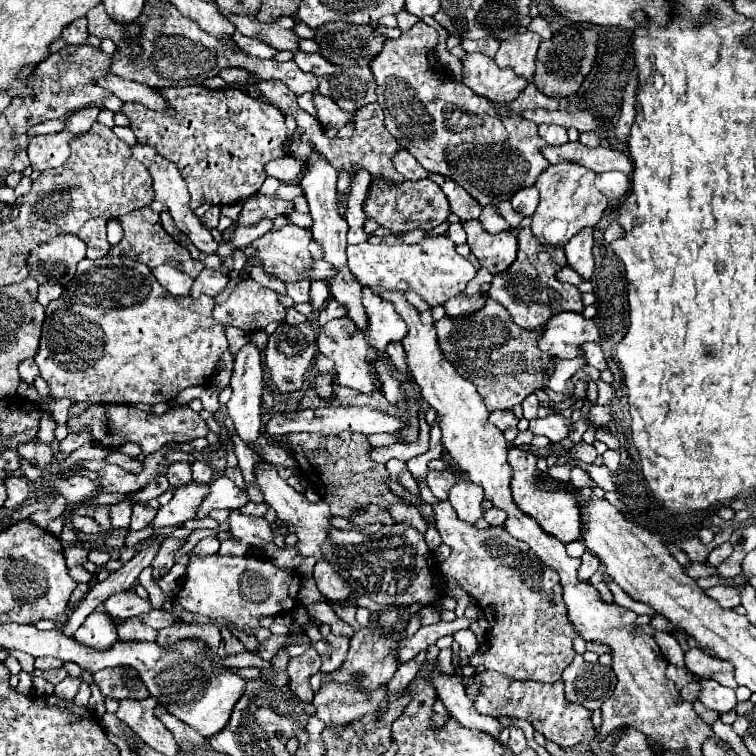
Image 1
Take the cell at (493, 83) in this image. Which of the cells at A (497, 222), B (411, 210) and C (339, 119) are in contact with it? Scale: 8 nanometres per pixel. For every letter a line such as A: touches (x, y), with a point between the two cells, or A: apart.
A: apart
B: apart
C: apart

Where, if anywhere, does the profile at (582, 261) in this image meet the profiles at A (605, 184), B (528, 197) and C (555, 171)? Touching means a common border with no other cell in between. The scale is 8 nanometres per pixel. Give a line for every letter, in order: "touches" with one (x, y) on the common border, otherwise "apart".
A: apart
B: apart
C: touches (578, 232)

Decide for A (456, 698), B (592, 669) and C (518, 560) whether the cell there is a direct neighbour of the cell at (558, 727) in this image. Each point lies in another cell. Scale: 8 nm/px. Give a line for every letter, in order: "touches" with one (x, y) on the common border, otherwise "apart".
A: touches (481, 712)
B: touches (571, 700)
C: touches (518, 680)

